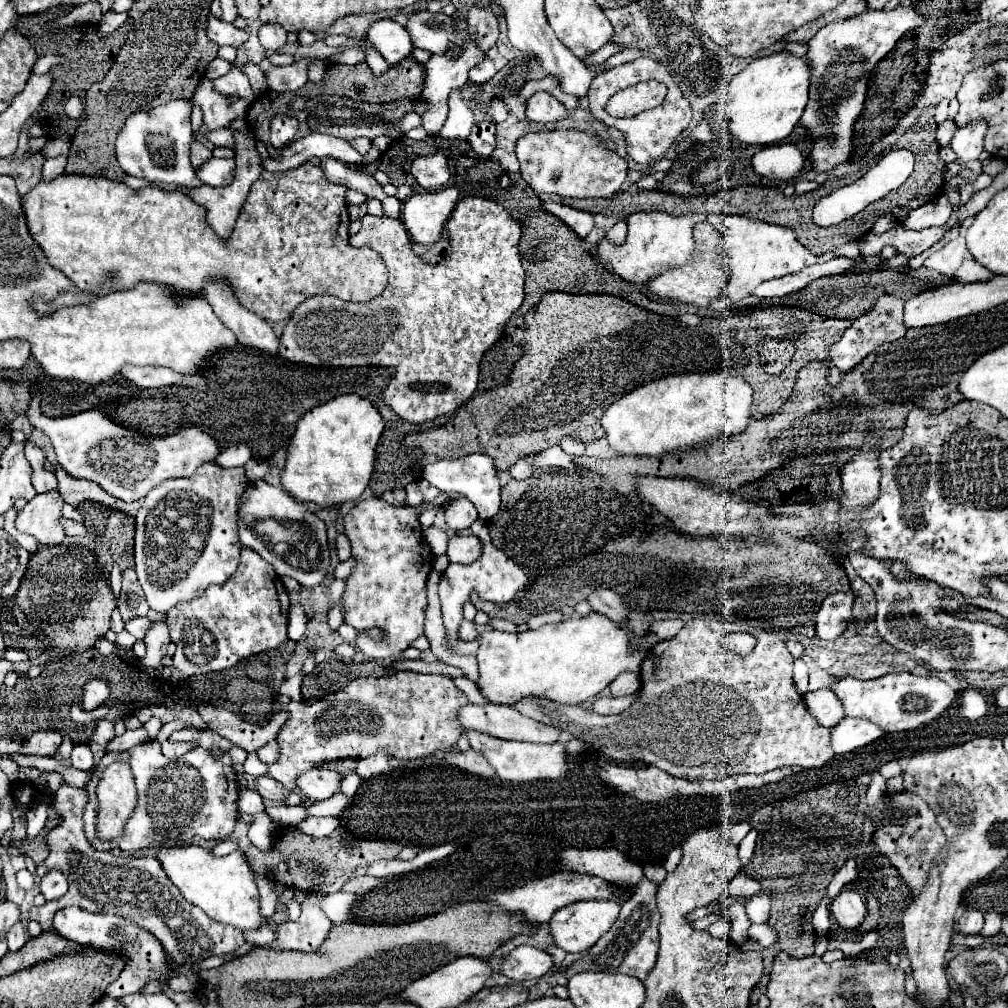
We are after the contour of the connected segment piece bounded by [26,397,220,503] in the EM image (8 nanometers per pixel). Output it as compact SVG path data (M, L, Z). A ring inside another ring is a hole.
M38 397L32 399L26 417L32 427L42 429L50 437L58 465L70 477L94 481L108 495L126 503L142 499L154 485L166 479L194 475L202 463L212 461L220 453L218 443L198 427L182 429L170 437L146 437L116 425L100 411L82 411L60 419L44 417Z

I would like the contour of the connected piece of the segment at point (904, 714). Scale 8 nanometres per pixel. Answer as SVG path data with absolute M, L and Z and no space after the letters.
M888 673L872 681L860 681L852 677L840 679L832 691L838 695L838 699L844 703L844 711L850 717L864 717L872 723L880 725L886 731L910 731L918 729L920 725L926 725L942 715L946 711L956 691L936 675L928 677L916 677L912 673Z

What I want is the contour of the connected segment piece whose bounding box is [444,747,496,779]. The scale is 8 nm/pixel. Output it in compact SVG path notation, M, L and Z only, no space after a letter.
M468 749L468 751L446 751L446 761L462 771L468 771L468 773L474 773L478 777L484 777L484 779L494 779L496 777L496 771L492 769L492 765L484 759L484 755L480 755L480 751L476 749Z

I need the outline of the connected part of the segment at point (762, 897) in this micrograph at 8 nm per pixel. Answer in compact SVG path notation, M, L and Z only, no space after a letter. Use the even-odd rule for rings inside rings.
M762 891L756 897L752 897L752 901L746 905L746 913L752 923L766 923L768 911L770 911L770 897L768 893Z

